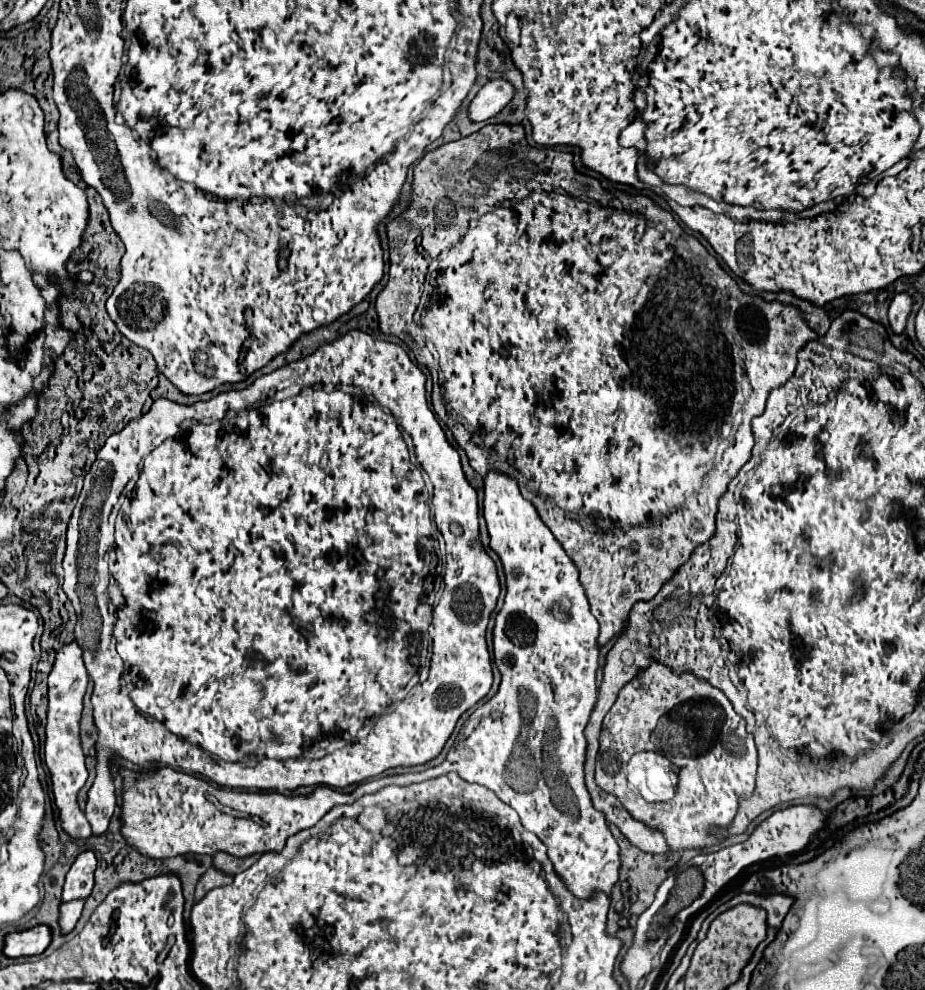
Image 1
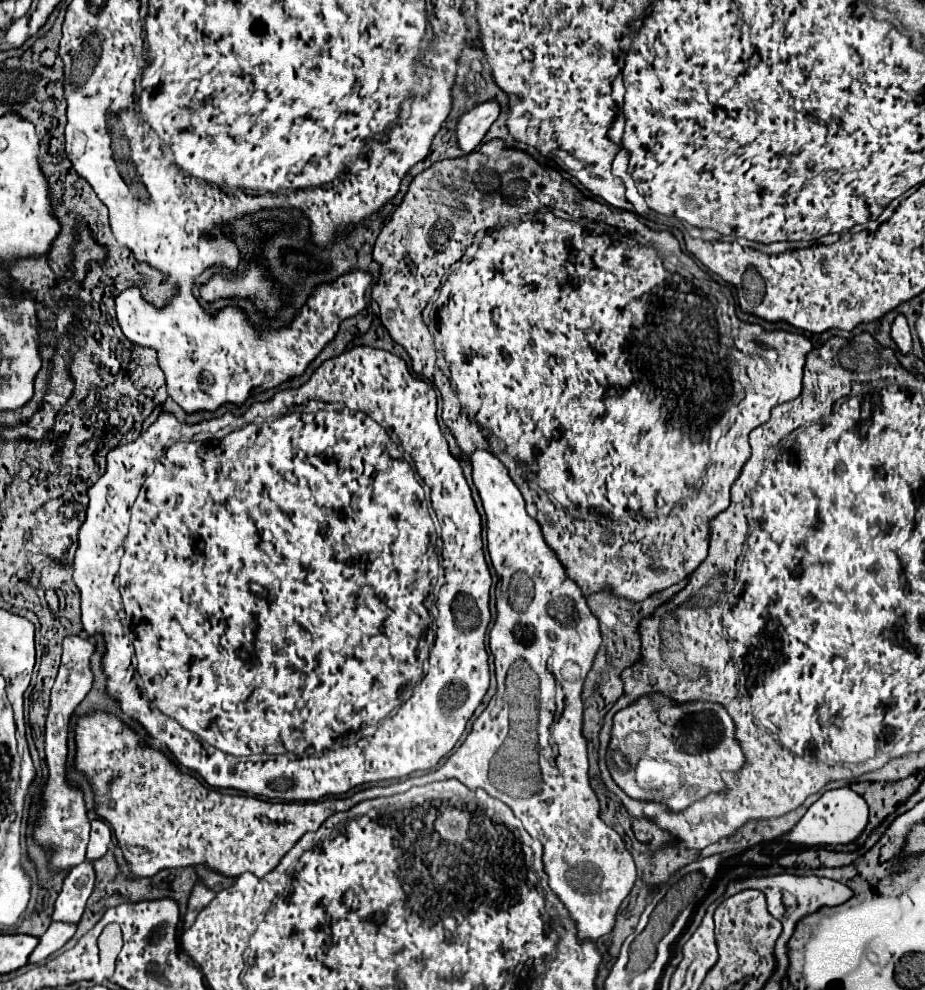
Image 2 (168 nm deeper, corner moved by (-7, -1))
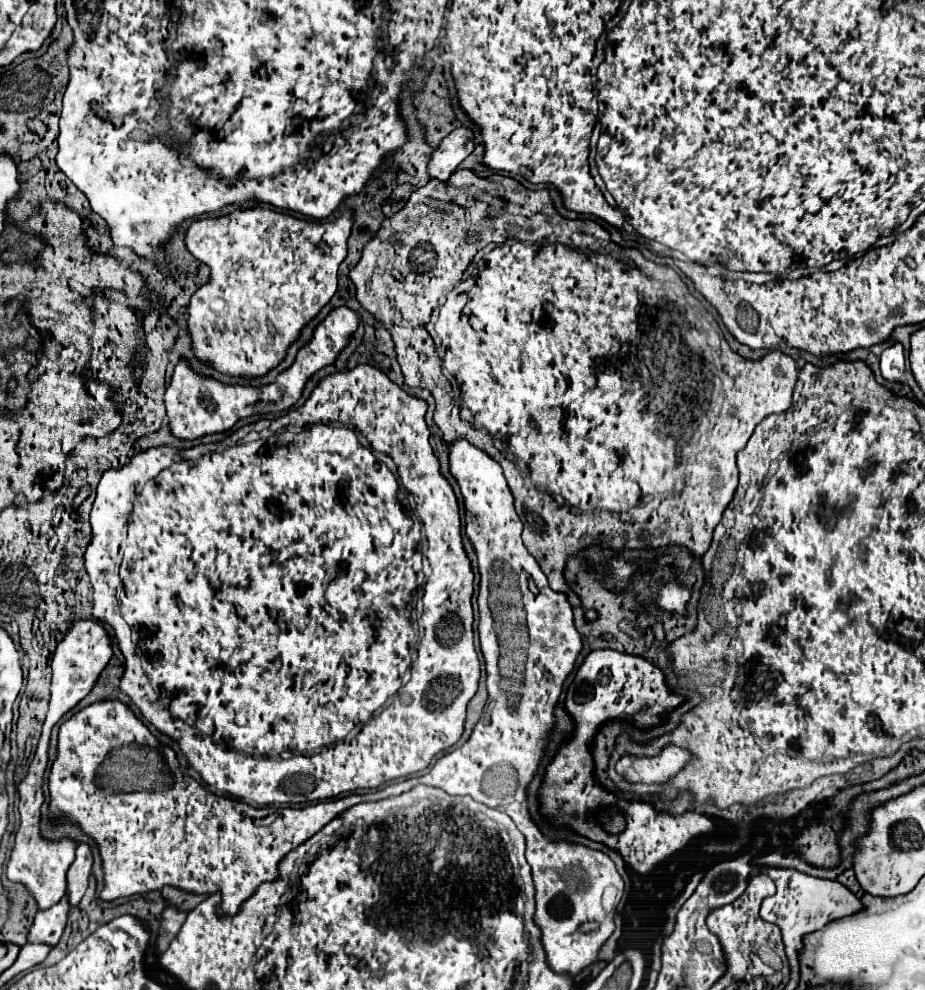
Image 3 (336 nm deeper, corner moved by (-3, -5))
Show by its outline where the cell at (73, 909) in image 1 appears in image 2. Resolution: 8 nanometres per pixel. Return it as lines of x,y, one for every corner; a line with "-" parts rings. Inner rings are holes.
52,922
50,928
46,930
46,934
40,938
40,944
32,952
30,962
40,962
40,960
48,958
50,954
54,954
56,950
60,950
74,936
76,928
78,928
78,924
58,924
58,922

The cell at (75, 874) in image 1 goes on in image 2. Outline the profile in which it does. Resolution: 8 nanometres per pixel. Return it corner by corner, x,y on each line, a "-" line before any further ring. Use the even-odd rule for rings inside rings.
90,862
74,866
64,880
62,892
58,894
52,918
60,922
80,922
86,902
94,890
94,880
96,872

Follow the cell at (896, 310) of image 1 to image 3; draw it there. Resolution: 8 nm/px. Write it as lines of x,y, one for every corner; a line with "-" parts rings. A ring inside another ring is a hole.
892,344
880,356
880,372
888,382
900,382
904,374
904,348
902,344

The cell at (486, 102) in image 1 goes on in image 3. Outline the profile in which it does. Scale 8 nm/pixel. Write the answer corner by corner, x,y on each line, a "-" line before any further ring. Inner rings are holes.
460,126
452,130
430,156
428,176
440,182
446,182
450,174
458,168
458,164
472,152
472,128

